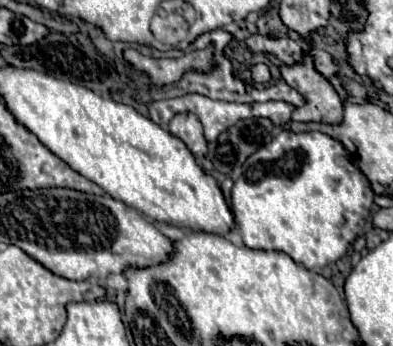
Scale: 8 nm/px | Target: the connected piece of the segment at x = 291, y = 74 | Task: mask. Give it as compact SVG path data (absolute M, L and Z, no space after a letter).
M305 57L299 65L281 67L285 83L305 97L305 105L293 111L293 121L339 125L343 119L343 101L331 83L313 69L313 61Z

